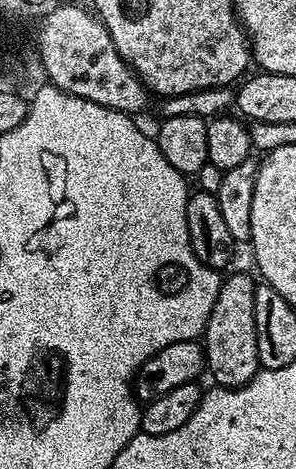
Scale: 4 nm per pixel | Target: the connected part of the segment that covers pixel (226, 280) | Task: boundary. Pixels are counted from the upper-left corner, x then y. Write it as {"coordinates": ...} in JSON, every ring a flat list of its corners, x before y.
{"coordinates":[[236,272,233,276,225,275,220,282,218,298,214,302,214,310,210,310,210,318,204,327,202,343,204,346,204,363,207,371,212,372,213,385,221,388,237,388,254,374,260,371,258,358,258,330,254,326,254,294,257,281,251,280,244,272]]}

